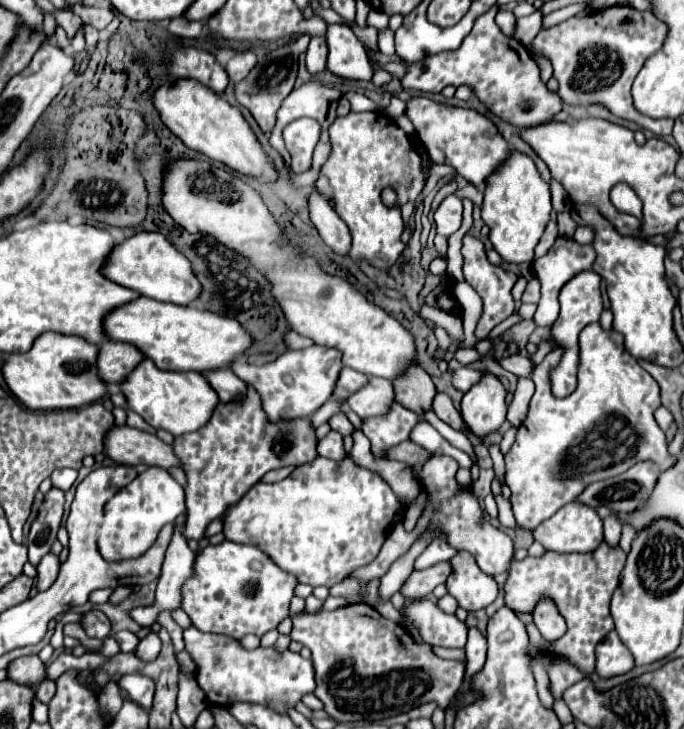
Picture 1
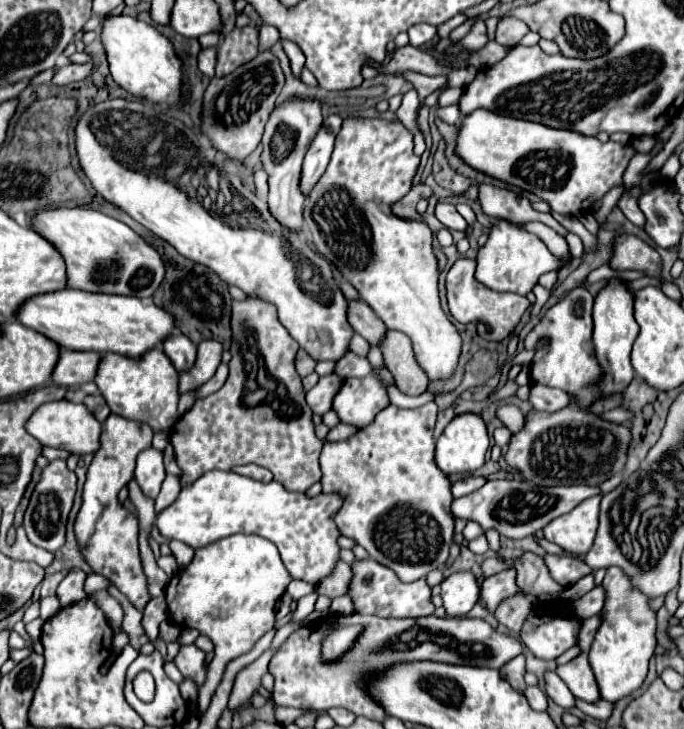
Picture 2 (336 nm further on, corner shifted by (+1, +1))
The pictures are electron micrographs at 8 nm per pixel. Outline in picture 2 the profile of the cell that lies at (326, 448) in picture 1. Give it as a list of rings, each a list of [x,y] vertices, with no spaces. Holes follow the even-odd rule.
[[[428,402],[414,410],[388,406],[368,428],[358,430],[348,440],[324,442],[320,452],[322,492],[336,492],[340,498],[344,498],[342,508],[334,516],[340,534],[360,544],[372,560],[392,568],[402,582],[424,578],[430,570],[442,568],[448,560],[448,550],[454,536],[454,516],[450,512],[454,498],[450,494],[450,480],[434,464],[432,432],[436,412],[436,402]]]

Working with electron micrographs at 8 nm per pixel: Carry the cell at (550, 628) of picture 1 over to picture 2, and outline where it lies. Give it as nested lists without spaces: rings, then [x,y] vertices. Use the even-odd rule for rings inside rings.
[[[546,672],[544,694],[548,696],[548,700],[552,700],[554,704],[558,704],[564,710],[572,710],[576,706],[572,692],[568,692],[568,686],[560,680],[560,676],[556,676],[556,672]]]

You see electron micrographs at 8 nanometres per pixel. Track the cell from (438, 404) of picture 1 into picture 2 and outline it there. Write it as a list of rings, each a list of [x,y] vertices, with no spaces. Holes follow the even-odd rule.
[[[388,330],[386,336],[380,340],[380,350],[384,356],[384,364],[392,372],[400,392],[408,396],[418,396],[426,392],[428,378],[414,360],[412,342],[408,340],[408,336],[396,330]]]

